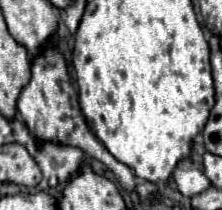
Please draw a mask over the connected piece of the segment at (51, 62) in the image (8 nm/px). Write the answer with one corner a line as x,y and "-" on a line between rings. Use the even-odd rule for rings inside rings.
52,36
42,46
42,50
32,58
32,78
18,96
18,110
20,110
26,126
30,128
30,132
36,136
36,140
52,140
58,144
76,146
84,154
90,154
92,158
100,160
108,170
112,170
112,174
116,176
116,180
128,194
136,190
136,176
132,174
132,170
128,166
120,164
118,160
114,160
114,156
110,156
110,152
106,152
102,142
86,126
86,120
78,106
78,92
74,86
70,86
70,74
66,68
66,60
58,48
58,36

